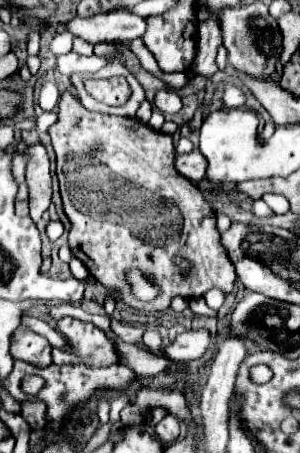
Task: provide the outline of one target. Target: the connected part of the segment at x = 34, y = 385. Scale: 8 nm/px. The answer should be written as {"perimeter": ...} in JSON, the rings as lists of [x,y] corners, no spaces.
{"perimeter":[[[26,376],[26,378],[22,380],[22,390],[24,390],[26,394],[36,394],[42,386],[44,386],[44,380],[40,380],[38,376]]]}

